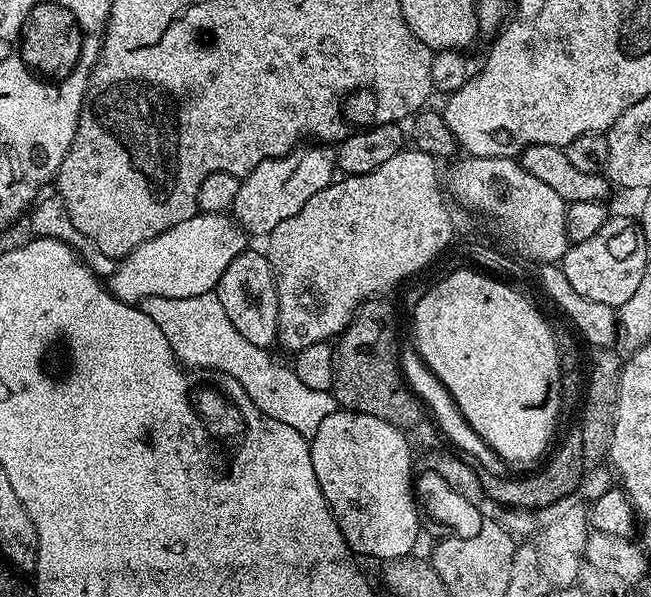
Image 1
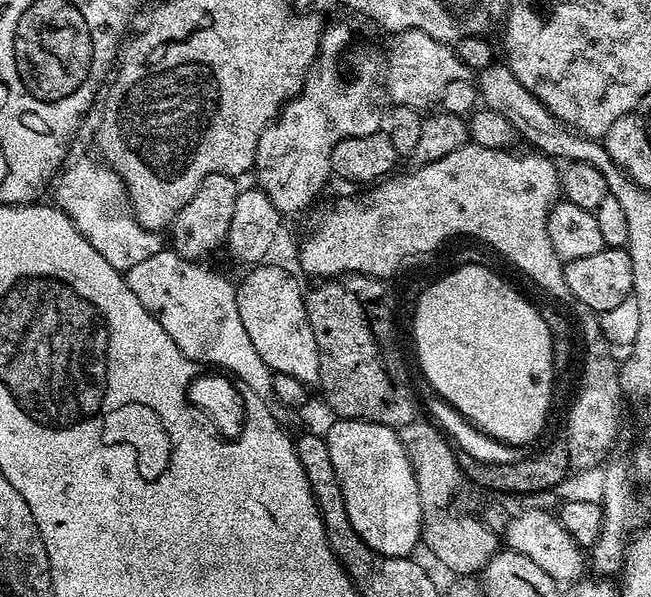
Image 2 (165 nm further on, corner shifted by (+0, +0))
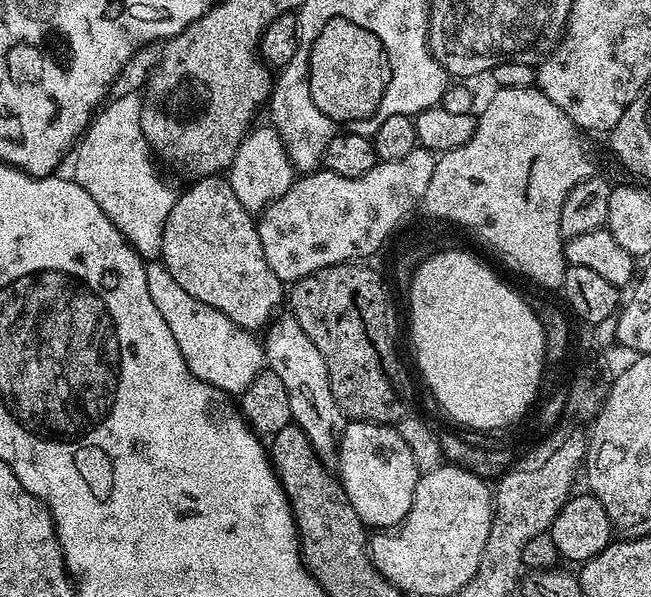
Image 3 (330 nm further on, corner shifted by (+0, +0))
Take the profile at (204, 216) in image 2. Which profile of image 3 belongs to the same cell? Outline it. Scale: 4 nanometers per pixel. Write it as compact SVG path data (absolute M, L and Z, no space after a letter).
M223 175L202 176L191 182L193 184L185 192L177 195L170 218L166 218L160 251L163 266L174 282L178 282L178 286L190 294L190 298L198 298L198 302L226 314L226 318L240 328L263 329L273 319L277 311L275 308L282 304L282 281L276 277L274 270L270 270L266 254L262 254L257 221L253 213L248 212L242 202L238 202L238 194L234 194L232 183Z

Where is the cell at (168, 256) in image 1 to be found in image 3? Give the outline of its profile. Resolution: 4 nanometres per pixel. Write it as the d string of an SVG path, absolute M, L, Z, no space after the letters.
M256 126L249 131L234 154L226 178L232 183L234 194L238 194L238 202L242 202L242 206L246 206L246 210L253 214L263 212L268 205L282 198L286 190L290 190L294 169L284 149L282 138L276 133L275 128Z

